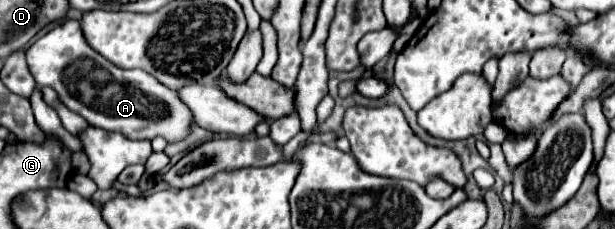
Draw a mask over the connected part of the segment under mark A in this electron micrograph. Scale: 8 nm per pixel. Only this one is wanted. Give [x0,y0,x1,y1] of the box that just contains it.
[27,19,191,141]

